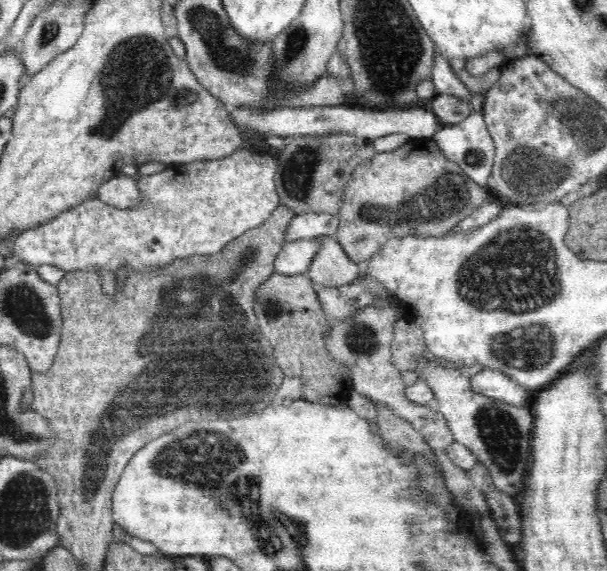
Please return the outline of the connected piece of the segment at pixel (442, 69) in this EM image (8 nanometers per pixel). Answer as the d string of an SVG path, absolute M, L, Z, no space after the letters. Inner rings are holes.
M438 51L433 59L432 81L437 94L449 94L471 104L472 91L467 89L459 75L451 68L449 60Z

